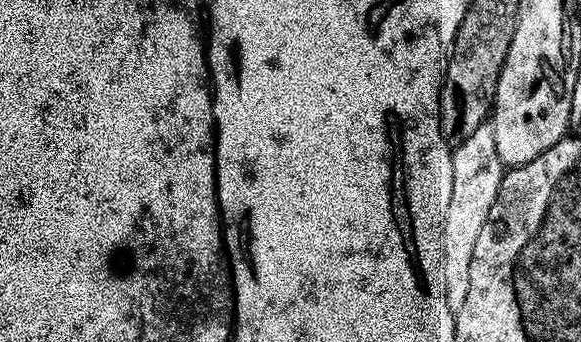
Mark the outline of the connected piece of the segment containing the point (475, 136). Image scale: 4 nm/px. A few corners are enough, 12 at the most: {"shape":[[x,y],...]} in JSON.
{"shape":[[487,123],[454,146],[443,282],[458,311],[505,166]]}

